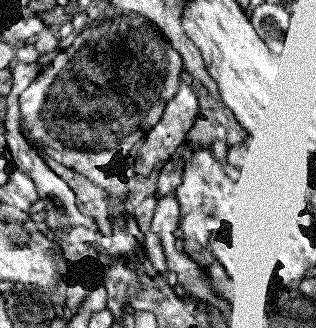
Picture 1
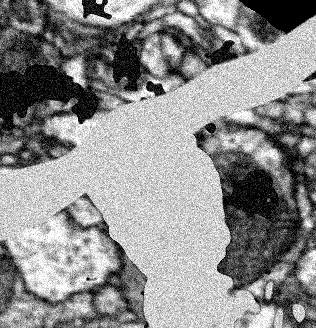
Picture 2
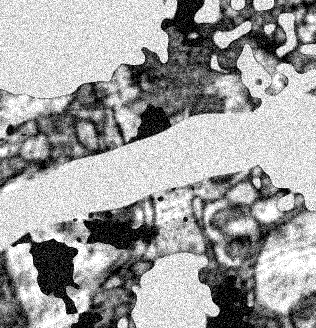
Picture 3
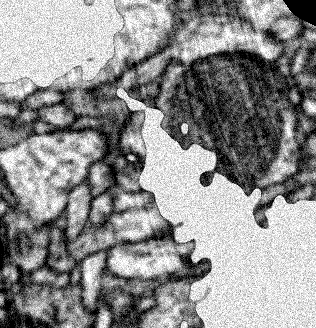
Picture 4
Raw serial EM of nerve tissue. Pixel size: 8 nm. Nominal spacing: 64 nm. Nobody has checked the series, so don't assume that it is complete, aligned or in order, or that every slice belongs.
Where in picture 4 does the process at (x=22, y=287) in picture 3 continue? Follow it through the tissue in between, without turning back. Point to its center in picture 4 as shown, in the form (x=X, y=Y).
(x=39, y=170)

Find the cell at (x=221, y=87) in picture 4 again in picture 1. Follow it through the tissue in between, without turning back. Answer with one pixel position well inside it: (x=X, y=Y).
(x=100, y=94)

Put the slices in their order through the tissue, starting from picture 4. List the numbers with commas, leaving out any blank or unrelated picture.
4, 1, 2, 3

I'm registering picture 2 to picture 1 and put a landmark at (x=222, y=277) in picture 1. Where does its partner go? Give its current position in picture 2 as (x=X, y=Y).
(x=0, y=161)

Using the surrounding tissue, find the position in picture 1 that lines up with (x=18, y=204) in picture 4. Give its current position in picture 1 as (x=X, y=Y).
(x=294, y=273)

